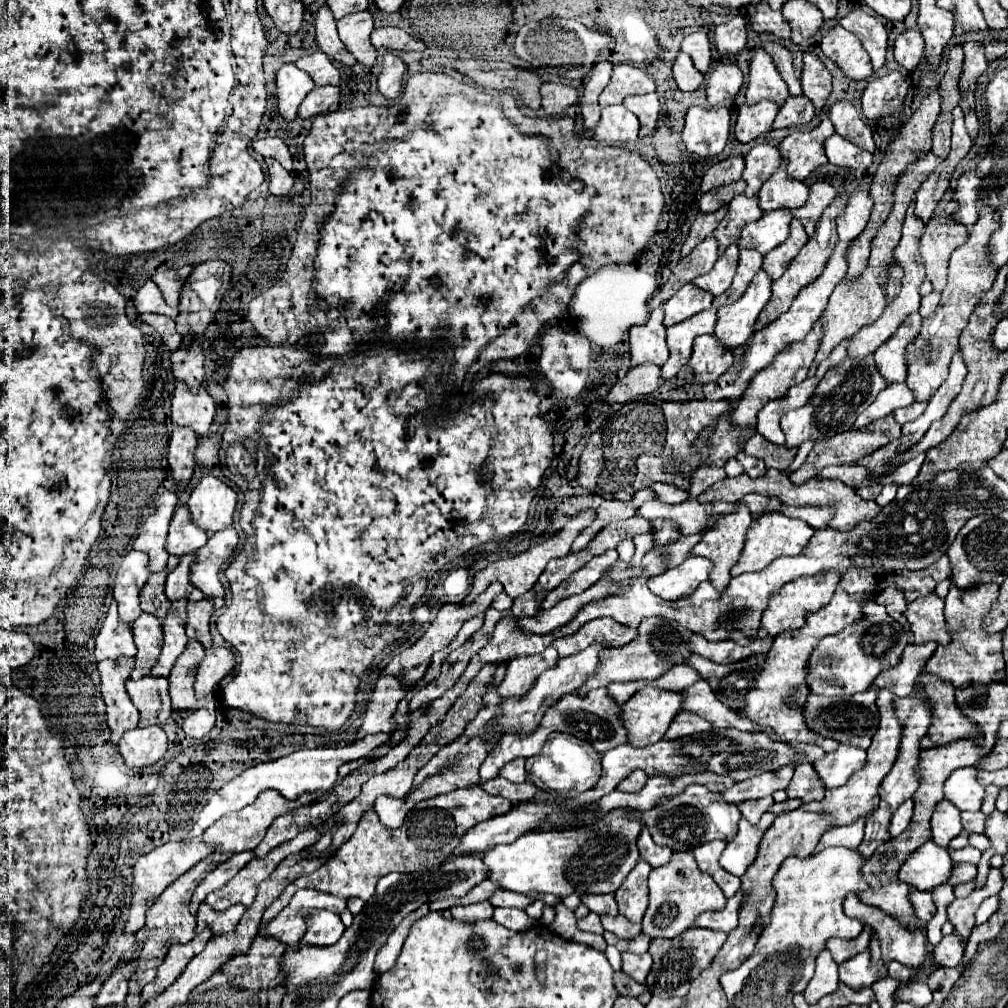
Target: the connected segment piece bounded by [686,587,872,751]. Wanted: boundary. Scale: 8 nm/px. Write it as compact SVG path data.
M842 587L832 595L830 603L824 605L820 611L806 615L806 625L794 631L780 633L774 641L768 653L750 655L736 663L714 663L710 659L704 659L700 655L690 655L686 659L688 665L696 667L704 679L708 679L714 695L724 701L724 705L744 713L754 723L772 727L782 741L788 743L818 743L824 751L834 751L840 743L834 739L824 739L822 735L816 735L814 731L808 731L804 723L804 703L810 695L806 677L808 677L808 655L816 649L816 643L824 639L826 635L840 633L844 627L860 621L862 615L862 603L872 601L872 595L866 597L854 597L848 595Z

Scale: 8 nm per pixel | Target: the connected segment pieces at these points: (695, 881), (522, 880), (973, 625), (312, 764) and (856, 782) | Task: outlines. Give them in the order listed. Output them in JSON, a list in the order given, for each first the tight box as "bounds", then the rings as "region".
[{"bounds":[642,851,726,939],"region":[[[678,851],[672,855],[670,863],[664,867],[656,867],[650,873],[648,879],[650,889],[650,905],[642,921],[642,933],[654,937],[672,939],[676,935],[682,935],[686,929],[692,927],[692,923],[698,919],[704,911],[720,911],[726,905],[726,897],[720,891],[720,887],[714,883],[714,879],[708,873],[702,873],[696,865],[696,859],[692,853]]]},{"bounds":[484,807,642,899],"region":[[[616,807],[600,821],[570,831],[530,831],[514,843],[492,847],[484,853],[484,865],[490,869],[488,879],[514,893],[552,893],[560,899],[576,893],[614,893],[628,871],[636,865],[636,839],[642,829],[640,819],[632,817],[634,809]]]},{"bounds":[924,583,1004,689],"region":[[[994,583],[976,585],[968,591],[950,587],[946,595],[946,621],[952,627],[954,639],[946,647],[938,647],[930,661],[924,665],[924,675],[932,673],[944,681],[950,681],[956,689],[978,687],[994,683],[994,677],[1004,671],[1002,659],[1002,633],[984,631],[984,617],[992,611],[998,599],[1000,587]]]},{"bounds":[182,733,390,843],"region":[[[378,733],[378,735],[366,735],[364,739],[356,741],[356,743],[350,743],[346,747],[316,747],[316,749],[300,749],[300,751],[294,751],[286,757],[280,757],[276,761],[266,761],[266,763],[258,763],[258,765],[252,765],[248,767],[244,773],[240,773],[238,777],[234,777],[232,781],[228,781],[218,793],[212,795],[212,799],[206,803],[206,807],[200,811],[200,817],[198,821],[194,823],[192,831],[182,839],[182,843],[188,843],[196,837],[200,837],[204,833],[204,829],[208,829],[212,823],[216,823],[222,815],[230,813],[230,811],[236,811],[236,809],[242,809],[246,805],[250,805],[262,791],[266,789],[274,789],[278,791],[280,795],[284,795],[286,799],[298,799],[302,793],[324,793],[328,791],[330,787],[334,787],[336,783],[336,775],[338,775],[338,767],[342,763],[348,763],[348,761],[354,761],[354,759],[360,759],[360,757],[368,757],[372,749],[376,749],[378,745],[386,743],[390,739],[388,733]]]},{"bounds":[804,689,902,825],"region":[[[880,689],[878,691],[878,699],[876,705],[880,709],[880,727],[872,739],[872,745],[868,749],[868,761],[862,767],[862,771],[856,771],[852,775],[852,779],[848,779],[848,783],[844,787],[836,787],[836,789],[828,789],[824,799],[818,803],[810,803],[804,805],[810,811],[824,811],[830,813],[836,819],[836,825],[848,825],[852,823],[856,817],[860,815],[868,815],[872,813],[878,803],[880,803],[880,795],[878,795],[878,787],[882,783],[882,779],[888,775],[888,771],[892,769],[892,763],[896,763],[896,755],[900,751],[900,739],[902,739],[902,727],[900,721],[896,717],[894,711],[894,695],[888,689]]]}]

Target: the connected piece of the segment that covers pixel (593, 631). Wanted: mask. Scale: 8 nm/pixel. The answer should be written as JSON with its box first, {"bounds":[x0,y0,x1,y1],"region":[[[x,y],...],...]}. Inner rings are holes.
{"bounds":[552,617,638,657],"region":[[[604,617],[604,619],[596,619],[592,623],[584,623],[584,627],[580,627],[576,633],[572,633],[568,637],[554,639],[552,645],[556,647],[560,657],[568,657],[568,655],[574,655],[574,653],[586,649],[594,641],[612,643],[614,647],[620,647],[620,645],[634,641],[636,635],[638,635],[638,629],[624,627],[622,623],[616,623],[614,619]]]}

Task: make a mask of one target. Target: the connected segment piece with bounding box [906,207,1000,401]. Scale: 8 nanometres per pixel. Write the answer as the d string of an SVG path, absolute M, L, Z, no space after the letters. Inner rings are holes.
M984 207L980 211L980 219L970 229L968 241L962 247L958 247L950 257L948 285L942 291L938 309L932 313L932 317L924 319L920 335L916 337L916 341L912 345L908 345L906 385L916 395L916 401L928 401L936 393L936 389L944 383L944 379L948 377L948 365L950 365L954 351L958 349L958 337L960 337L962 329L966 327L968 317L972 315L976 303L982 299L982 295L994 283L994 277L998 271L992 267L992 263L988 259L986 245L988 245L992 231L996 231L996 227L998 227L998 217L1000 215L988 207Z

